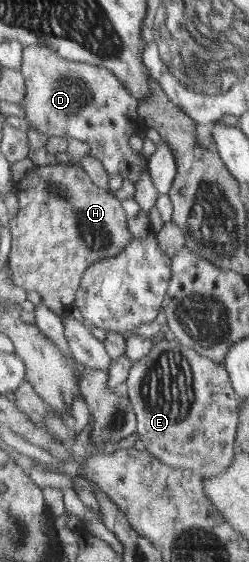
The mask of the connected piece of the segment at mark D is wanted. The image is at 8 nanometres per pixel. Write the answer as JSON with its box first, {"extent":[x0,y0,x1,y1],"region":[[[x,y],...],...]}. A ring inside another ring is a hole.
{"extent":[21,45,149,185],"region":[[[34,45],[24,47],[21,71],[26,79],[26,100],[21,103],[24,109],[23,119],[28,120],[30,126],[48,136],[65,138],[67,135],[74,141],[89,143],[90,153],[102,162],[108,174],[119,174],[134,185],[138,184],[138,181],[142,179],[144,169],[149,169],[149,157],[130,148],[132,134],[144,128],[138,112],[139,100],[122,84],[122,80],[110,68],[66,61],[48,46]]]}

